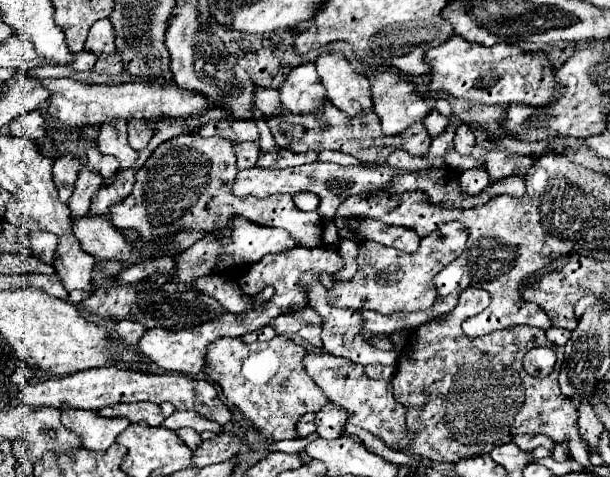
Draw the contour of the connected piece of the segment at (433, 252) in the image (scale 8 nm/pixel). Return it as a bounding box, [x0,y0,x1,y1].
[329,222,467,314]

